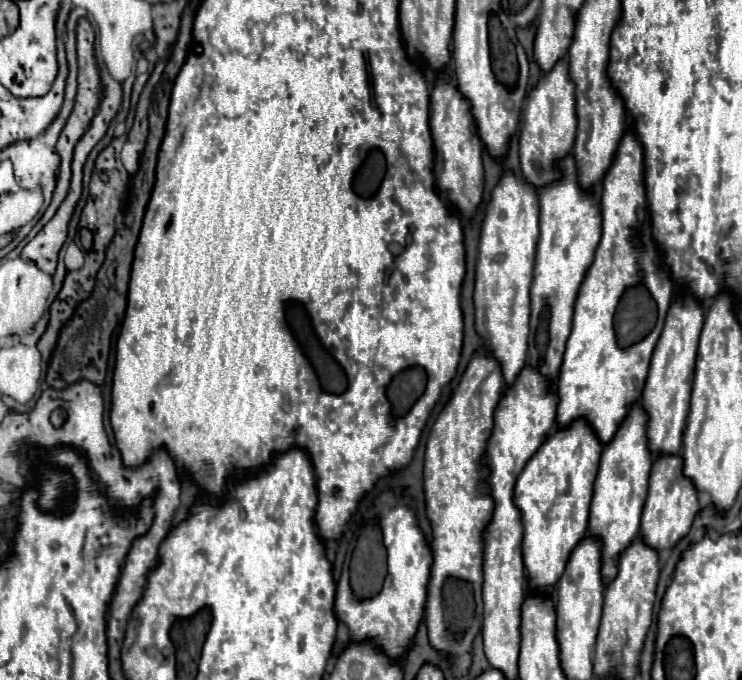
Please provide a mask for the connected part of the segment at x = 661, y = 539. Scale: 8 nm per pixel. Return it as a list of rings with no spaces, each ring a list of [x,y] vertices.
[[[660,454],[652,464],[648,498],[642,512],[642,536],[646,536],[646,540],[650,540],[650,544],[654,544],[654,548],[658,550],[670,548],[682,536],[686,536],[694,516],[700,510],[698,492],[692,480],[682,474],[682,468],[684,468],[684,460],[678,454]]]

